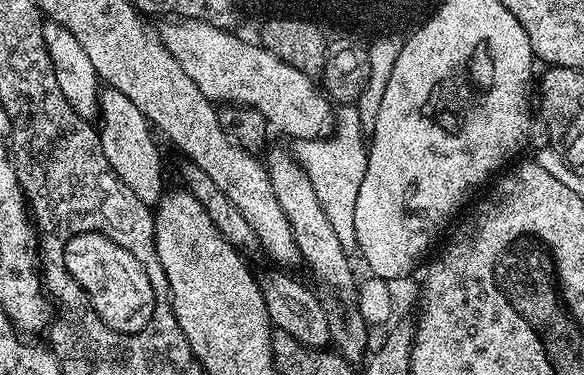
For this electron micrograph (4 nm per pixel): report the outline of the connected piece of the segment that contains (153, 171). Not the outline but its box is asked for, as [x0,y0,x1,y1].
[99,87,163,206]

